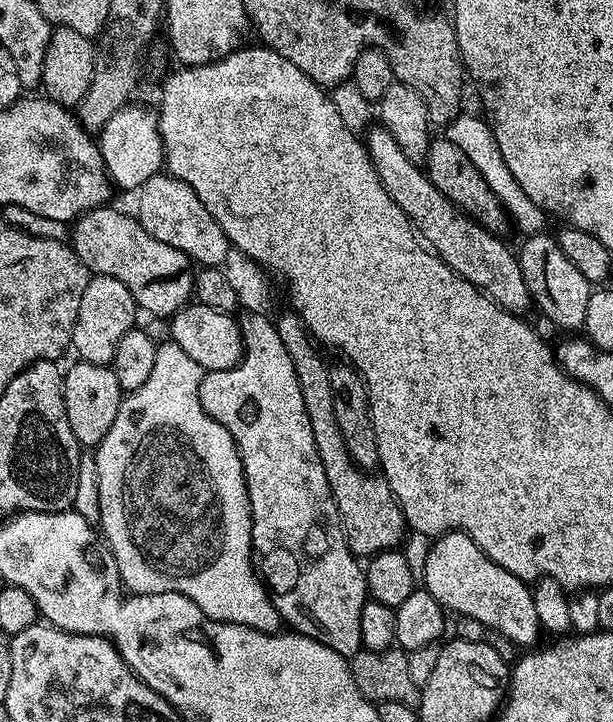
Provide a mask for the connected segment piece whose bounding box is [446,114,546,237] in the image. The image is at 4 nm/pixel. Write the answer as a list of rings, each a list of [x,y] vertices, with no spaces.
[[[461,114],[455,116],[446,126],[446,138],[450,142],[454,142],[454,146],[458,146],[458,150],[462,150],[462,154],[466,154],[466,158],[470,158],[470,162],[474,162],[474,170],[478,170],[478,174],[482,174],[486,186],[500,201],[500,207],[510,217],[511,223],[515,227],[517,224],[524,231],[525,237],[545,231],[546,213],[544,209],[539,208],[534,202],[530,202],[526,190],[522,190],[522,186],[518,186],[518,178],[514,178],[514,174],[510,174],[510,166],[506,166],[506,162],[502,159],[502,150],[498,150],[498,142],[494,138],[492,128],[483,115]]]

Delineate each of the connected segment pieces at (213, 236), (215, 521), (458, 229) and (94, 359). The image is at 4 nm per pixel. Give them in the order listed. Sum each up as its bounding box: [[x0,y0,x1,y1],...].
[[134,174,230,268],[94,342,282,632],[362,126,533,317],[71,276,138,365]]

